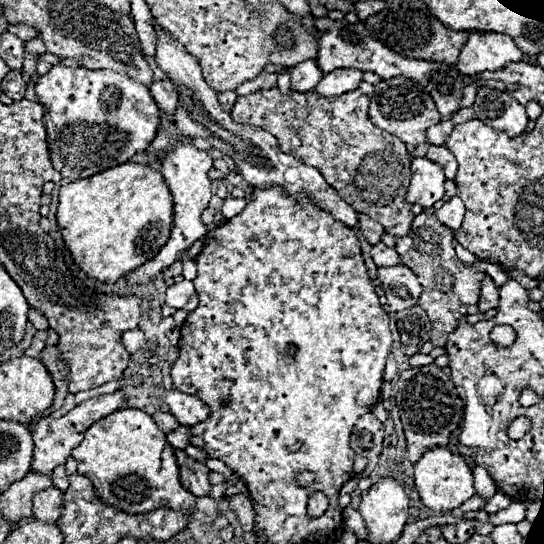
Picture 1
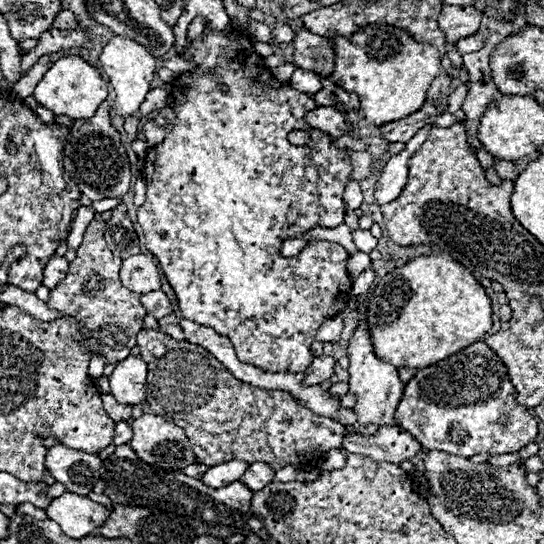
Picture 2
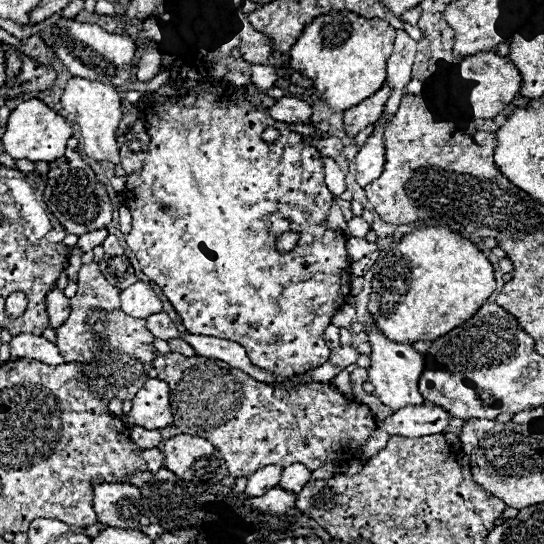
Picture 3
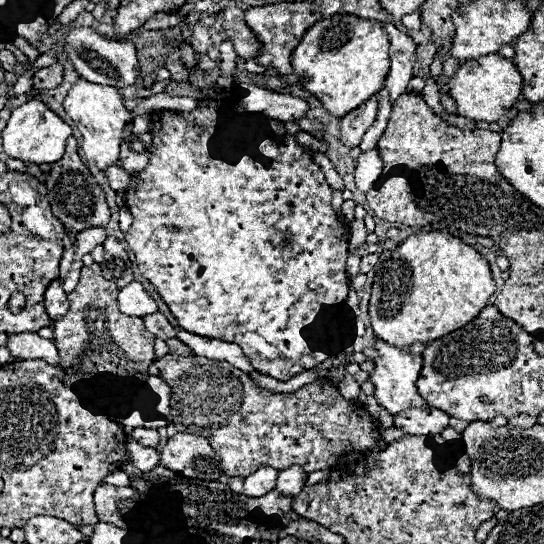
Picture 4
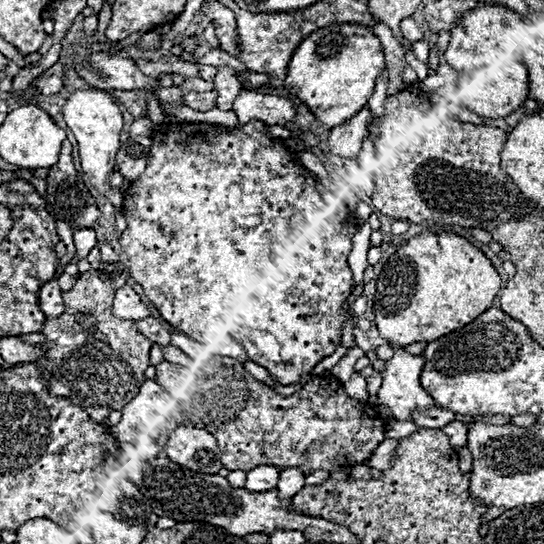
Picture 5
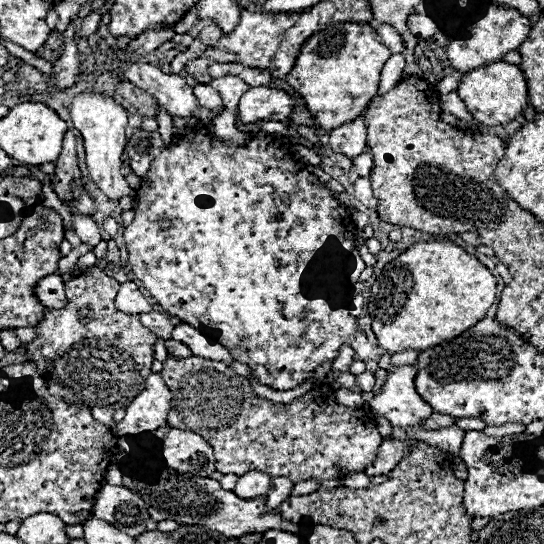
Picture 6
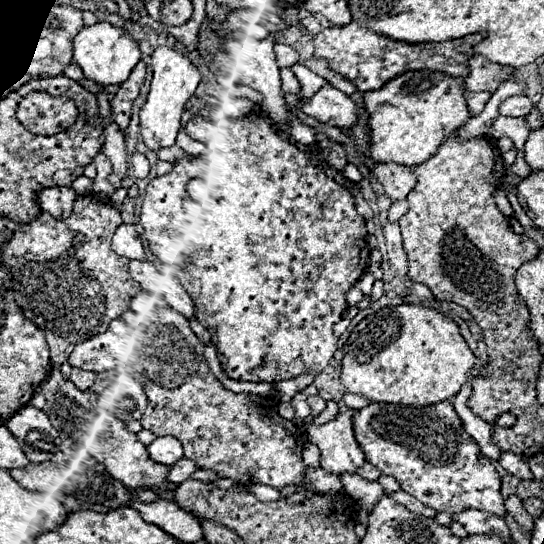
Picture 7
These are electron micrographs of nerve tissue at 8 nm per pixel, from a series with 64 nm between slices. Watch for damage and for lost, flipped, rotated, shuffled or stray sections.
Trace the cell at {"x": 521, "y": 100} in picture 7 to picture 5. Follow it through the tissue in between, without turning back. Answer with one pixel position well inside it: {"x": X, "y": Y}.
{"x": 409, "y": 28}

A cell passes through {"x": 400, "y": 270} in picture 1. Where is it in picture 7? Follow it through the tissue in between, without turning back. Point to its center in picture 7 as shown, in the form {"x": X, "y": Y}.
{"x": 126, "y": 243}

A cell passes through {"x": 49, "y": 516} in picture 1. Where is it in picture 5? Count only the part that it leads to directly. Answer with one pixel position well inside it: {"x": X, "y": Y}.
{"x": 391, "y": 10}

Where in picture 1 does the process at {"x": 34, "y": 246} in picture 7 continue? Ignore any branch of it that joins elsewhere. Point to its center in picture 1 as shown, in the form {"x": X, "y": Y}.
{"x": 450, "y": 286}

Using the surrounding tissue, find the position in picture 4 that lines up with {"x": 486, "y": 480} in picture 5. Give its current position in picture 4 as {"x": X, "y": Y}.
{"x": 481, "y": 485}

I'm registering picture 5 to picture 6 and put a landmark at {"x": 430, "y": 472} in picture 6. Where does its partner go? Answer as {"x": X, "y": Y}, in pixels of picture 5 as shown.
{"x": 435, "y": 467}

